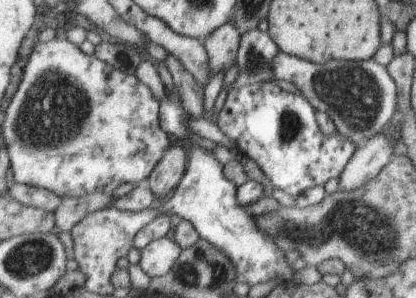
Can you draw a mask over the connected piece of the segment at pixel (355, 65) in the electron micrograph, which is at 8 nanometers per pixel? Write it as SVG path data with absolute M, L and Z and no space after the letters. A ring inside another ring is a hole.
M282 50L273 61L275 79L294 84L318 111L325 111L335 121L338 133L353 139L360 147L381 134L383 127L397 116L398 87L388 67L377 61L329 61L325 65L299 59Z

